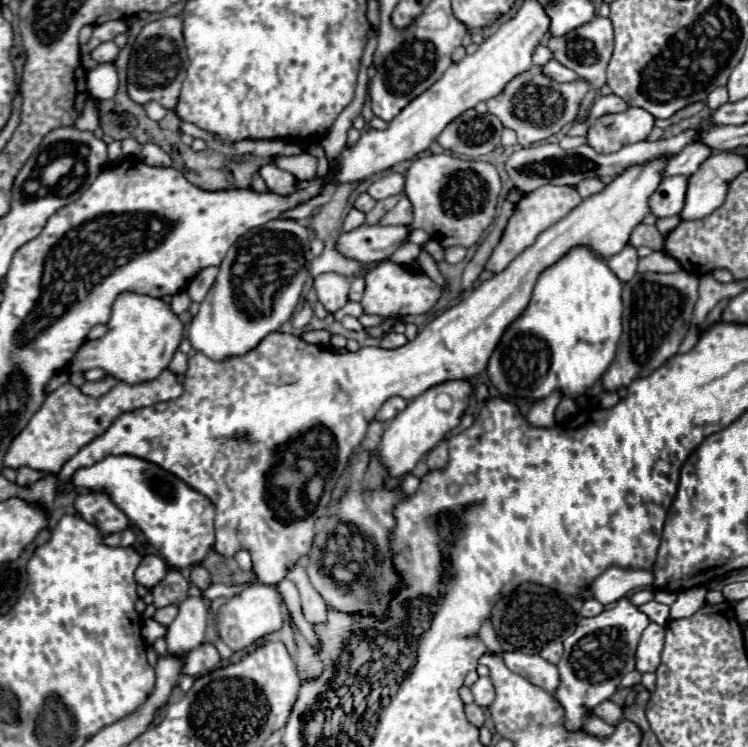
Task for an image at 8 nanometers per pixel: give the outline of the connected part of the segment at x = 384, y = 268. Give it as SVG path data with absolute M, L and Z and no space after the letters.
M382 262L378 268L366 272L366 292L360 304L366 314L380 314L386 318L396 314L426 314L438 302L440 292L442 288L426 274L412 274L394 262Z

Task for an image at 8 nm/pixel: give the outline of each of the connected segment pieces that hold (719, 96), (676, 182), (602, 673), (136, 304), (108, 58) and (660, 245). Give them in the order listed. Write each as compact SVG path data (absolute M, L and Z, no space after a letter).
M716 88L714 92L710 92L710 96L708 96L708 108L712 110L712 108L718 108L720 104L726 104L728 102L728 92L726 92L726 88Z
M670 176L660 182L656 192L650 196L648 206L656 218L668 218L680 214L686 196L686 176Z
M622 596L616 608L604 610L592 618L582 618L576 630L564 640L564 654L556 664L560 674L556 698L566 710L568 728L580 730L586 708L594 708L600 702L608 700L616 692L622 676L636 668L634 652L648 624L648 616L636 610L628 596Z
M122 292L112 304L108 332L100 340L86 340L80 352L70 362L70 372L86 372L90 368L104 368L106 374L116 376L128 384L154 380L172 360L182 340L182 322L172 312L170 304L138 292Z
M112 40L110 42L102 42L90 52L90 56L96 62L114 62L116 56L118 56L118 46Z
M638 224L628 240L630 246L638 248L638 246L648 246L652 250L664 250L664 236L656 230L656 226L646 226L646 224Z

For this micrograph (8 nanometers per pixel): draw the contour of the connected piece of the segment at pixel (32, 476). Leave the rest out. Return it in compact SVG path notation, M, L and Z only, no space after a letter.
M18 468L18 478L16 478L16 484L18 486L30 486L38 480L44 478L44 472L38 472L38 470L32 470L32 468Z

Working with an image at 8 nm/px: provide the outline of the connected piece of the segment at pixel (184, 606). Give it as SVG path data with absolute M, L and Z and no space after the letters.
M188 596L178 606L178 616L168 626L166 642L168 654L186 654L192 648L200 646L206 630L208 606L202 596Z

